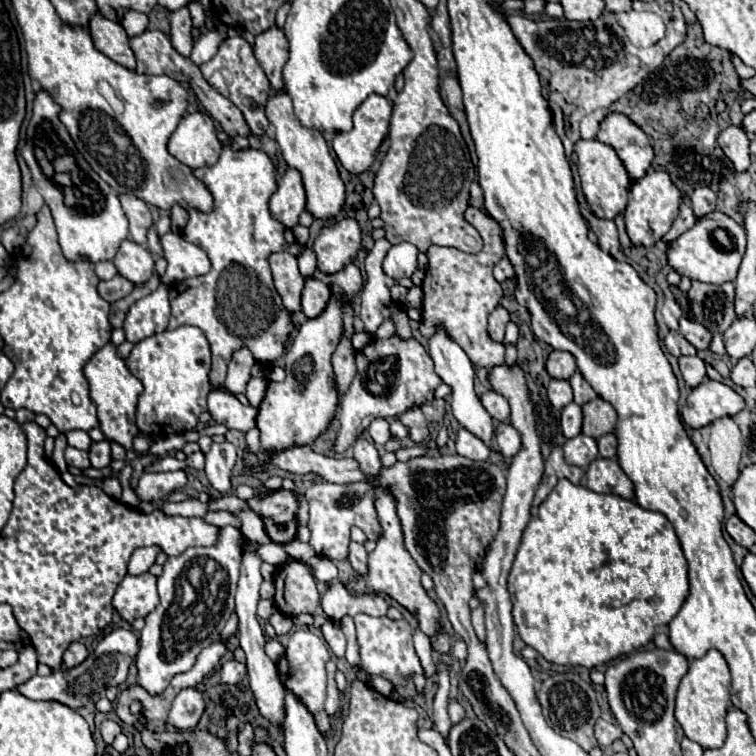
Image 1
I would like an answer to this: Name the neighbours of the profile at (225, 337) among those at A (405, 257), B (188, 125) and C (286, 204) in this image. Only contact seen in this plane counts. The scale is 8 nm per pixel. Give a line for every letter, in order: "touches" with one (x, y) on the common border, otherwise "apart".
A: apart
B: touches (214, 163)
C: touches (271, 212)

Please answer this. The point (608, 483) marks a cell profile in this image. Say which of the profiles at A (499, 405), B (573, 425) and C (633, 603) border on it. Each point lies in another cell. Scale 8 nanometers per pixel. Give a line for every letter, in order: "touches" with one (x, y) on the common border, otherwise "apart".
A: apart
B: apart
C: touches (607, 493)

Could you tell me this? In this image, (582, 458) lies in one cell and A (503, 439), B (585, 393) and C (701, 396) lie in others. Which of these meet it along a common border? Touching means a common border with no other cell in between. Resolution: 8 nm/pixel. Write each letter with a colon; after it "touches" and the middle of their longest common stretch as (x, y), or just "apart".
A: apart
B: apart
C: apart

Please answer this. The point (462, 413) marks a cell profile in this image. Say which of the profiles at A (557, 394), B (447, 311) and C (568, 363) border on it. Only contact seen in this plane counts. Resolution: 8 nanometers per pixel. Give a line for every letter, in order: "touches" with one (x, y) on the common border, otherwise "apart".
A: apart
B: touches (455, 343)
C: apart

